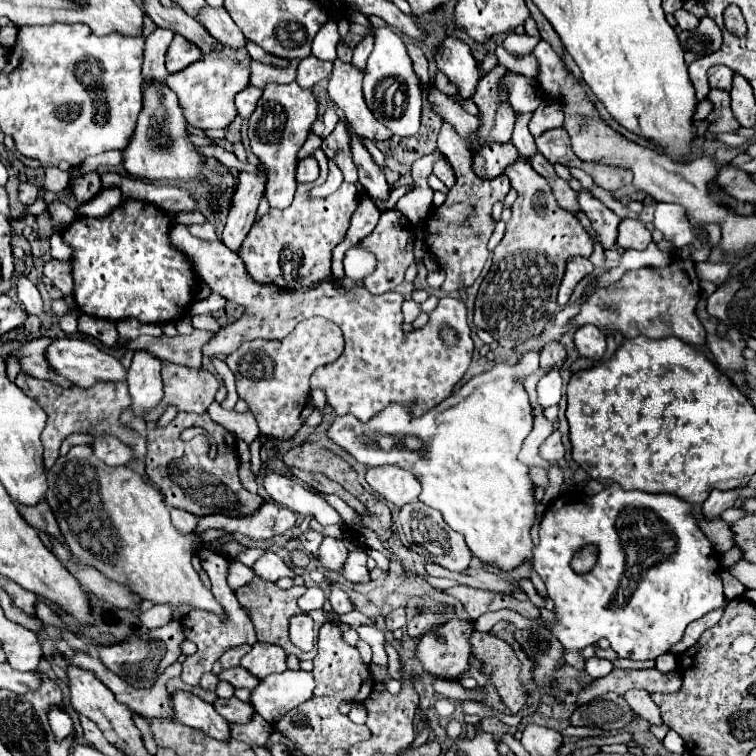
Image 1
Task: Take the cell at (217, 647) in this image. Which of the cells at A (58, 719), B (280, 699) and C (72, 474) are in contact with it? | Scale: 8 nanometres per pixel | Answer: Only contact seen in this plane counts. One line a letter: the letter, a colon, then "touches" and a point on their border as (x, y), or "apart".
A: apart
B: apart
C: touches (216, 603)

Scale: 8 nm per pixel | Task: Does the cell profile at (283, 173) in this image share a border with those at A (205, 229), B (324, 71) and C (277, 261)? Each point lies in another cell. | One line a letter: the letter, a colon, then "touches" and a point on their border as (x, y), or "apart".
A: apart
B: touches (302, 86)
C: touches (291, 201)

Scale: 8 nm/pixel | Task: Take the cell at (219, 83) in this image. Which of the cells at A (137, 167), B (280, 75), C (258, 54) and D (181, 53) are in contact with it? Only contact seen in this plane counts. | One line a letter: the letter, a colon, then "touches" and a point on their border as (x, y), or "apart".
A: touches (179, 101)
B: touches (250, 72)
C: touches (249, 53)
D: touches (187, 65)

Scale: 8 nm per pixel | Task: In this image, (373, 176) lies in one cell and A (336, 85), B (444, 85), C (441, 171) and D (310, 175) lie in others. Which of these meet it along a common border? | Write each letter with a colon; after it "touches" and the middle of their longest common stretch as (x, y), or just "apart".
A: touches (356, 134)
B: apart
C: apart
D: apart

